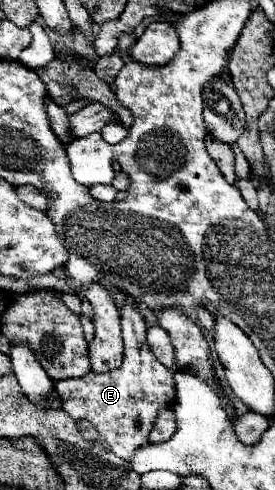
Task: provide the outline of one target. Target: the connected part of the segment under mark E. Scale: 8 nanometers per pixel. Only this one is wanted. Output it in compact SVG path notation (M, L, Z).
M121 297L121 329L123 329L123 365L115 371L95 375L89 373L79 379L63 379L55 385L59 397L63 399L63 409L73 419L87 419L95 425L99 435L111 445L111 451L131 461L133 453L147 443L147 437L155 425L157 413L163 407L169 407L175 397L173 373L163 367L151 353L145 331L147 323L139 313L137 301L133 297Z

